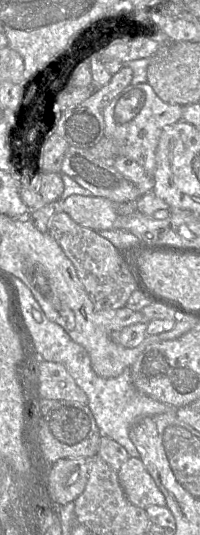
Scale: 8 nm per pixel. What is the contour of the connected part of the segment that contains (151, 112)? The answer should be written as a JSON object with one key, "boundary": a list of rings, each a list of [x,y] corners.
{"boundary":[[[149,83],[129,85],[103,109],[104,136],[124,139],[122,156],[135,160],[153,175],[156,167],[156,149],[162,130],[182,120],[183,106],[162,101]]]}

